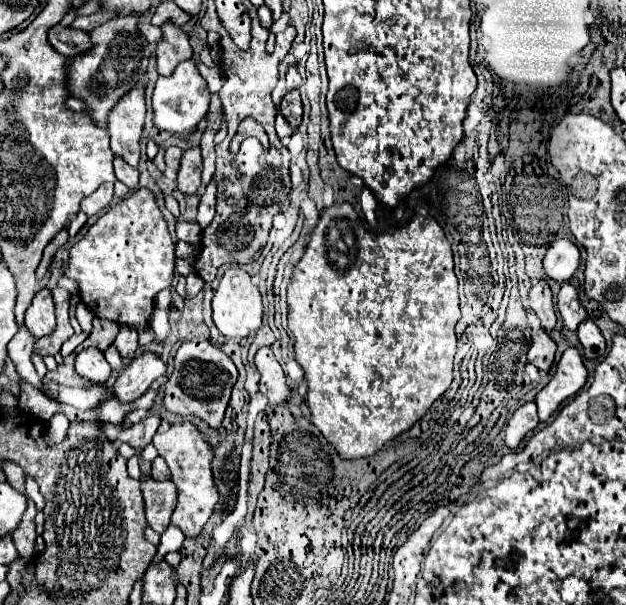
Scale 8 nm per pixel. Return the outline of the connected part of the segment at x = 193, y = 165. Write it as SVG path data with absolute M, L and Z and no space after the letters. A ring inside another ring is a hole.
M192 147L192 149L182 153L182 165L178 169L176 187L184 195L196 195L200 189L200 175L202 175L200 147Z

